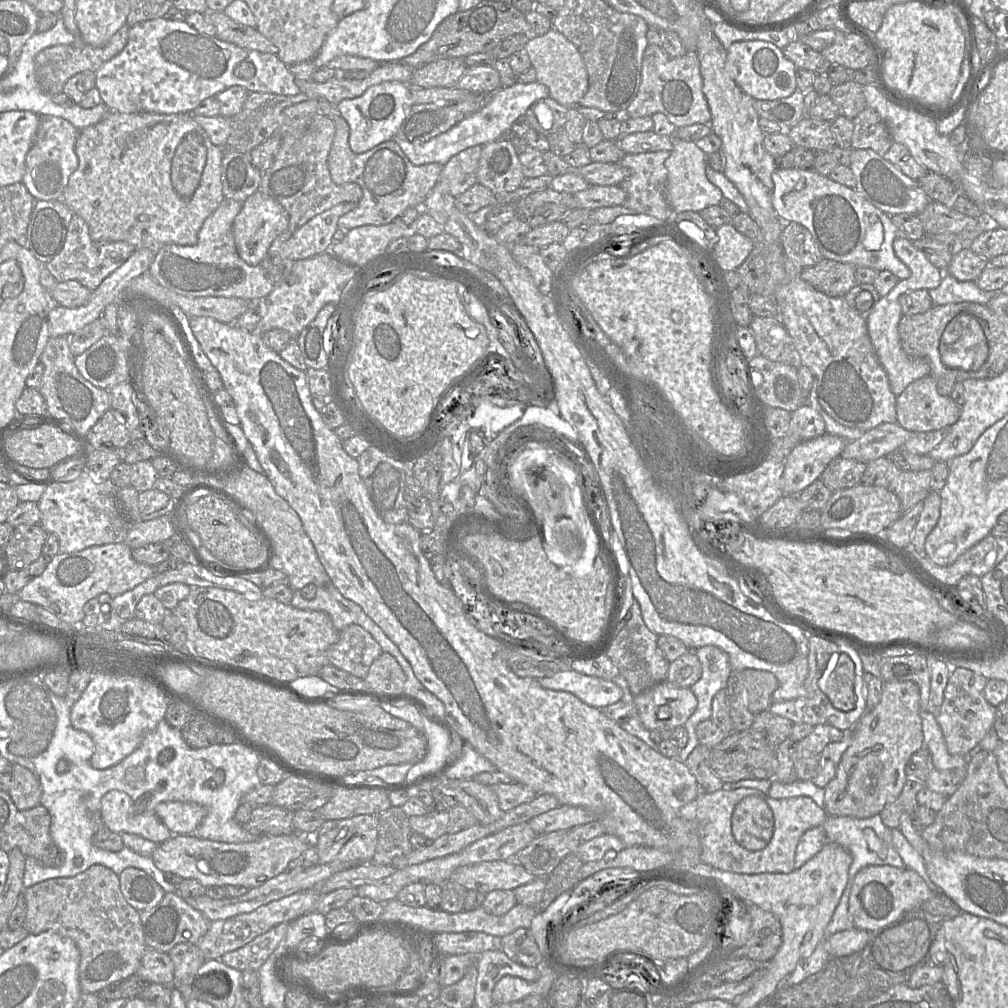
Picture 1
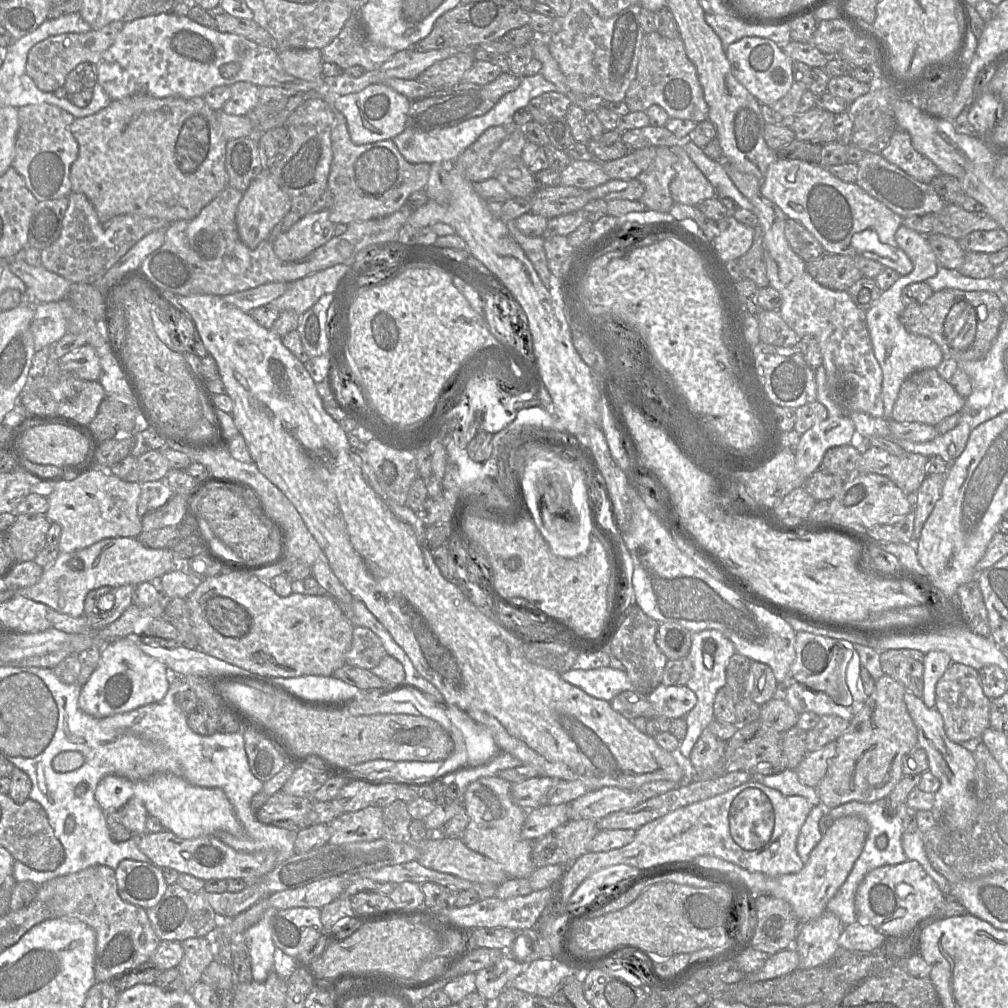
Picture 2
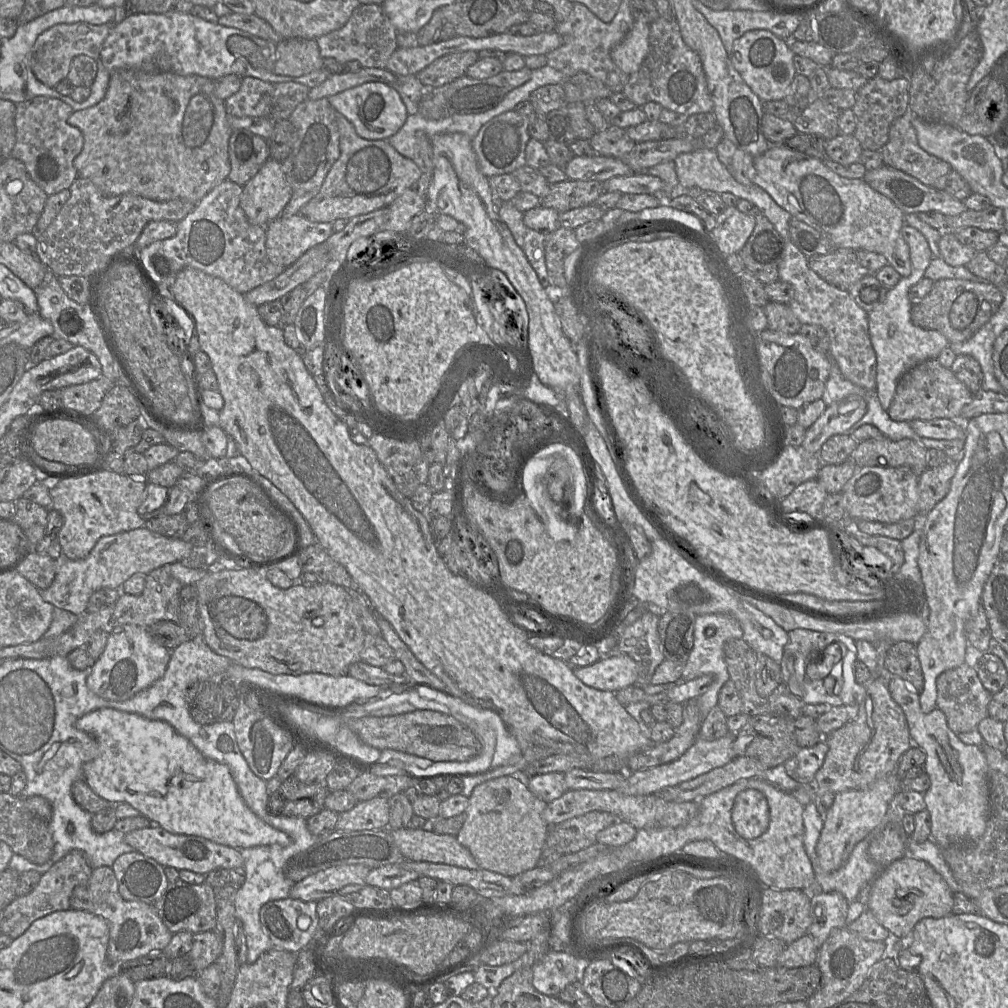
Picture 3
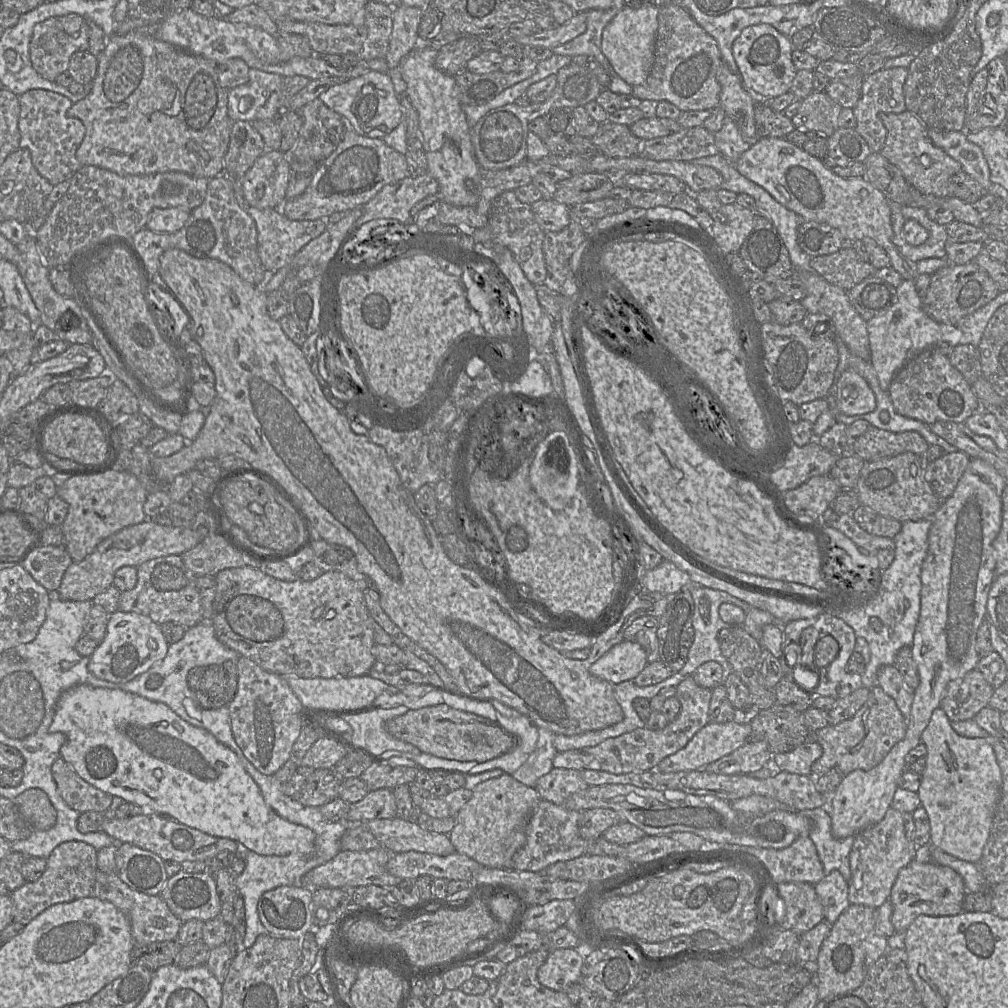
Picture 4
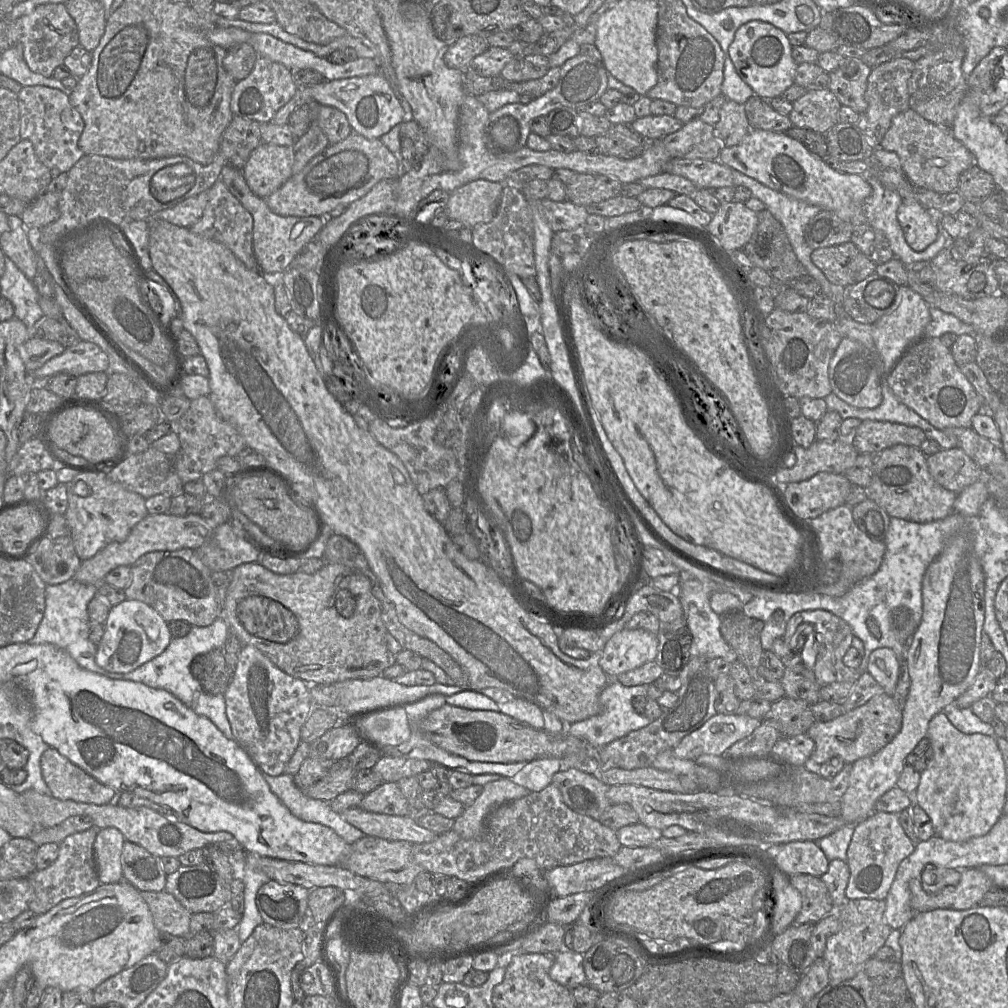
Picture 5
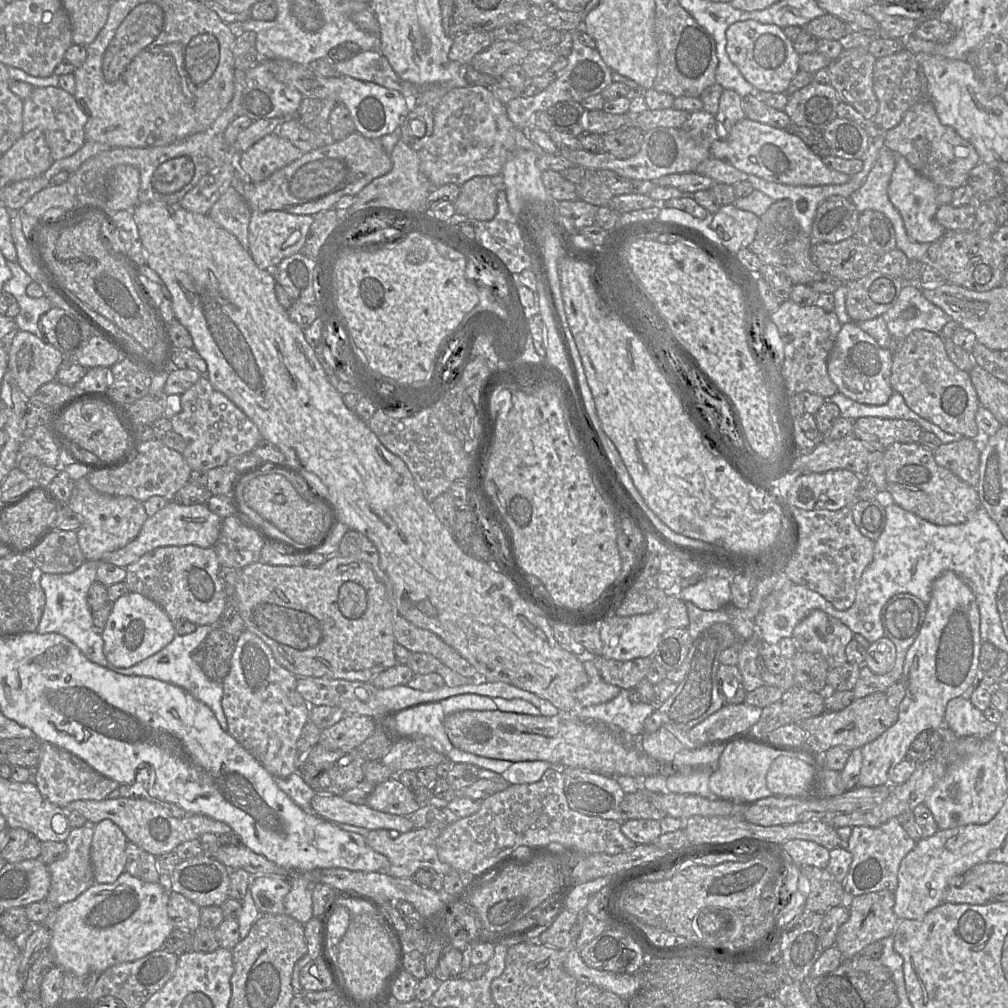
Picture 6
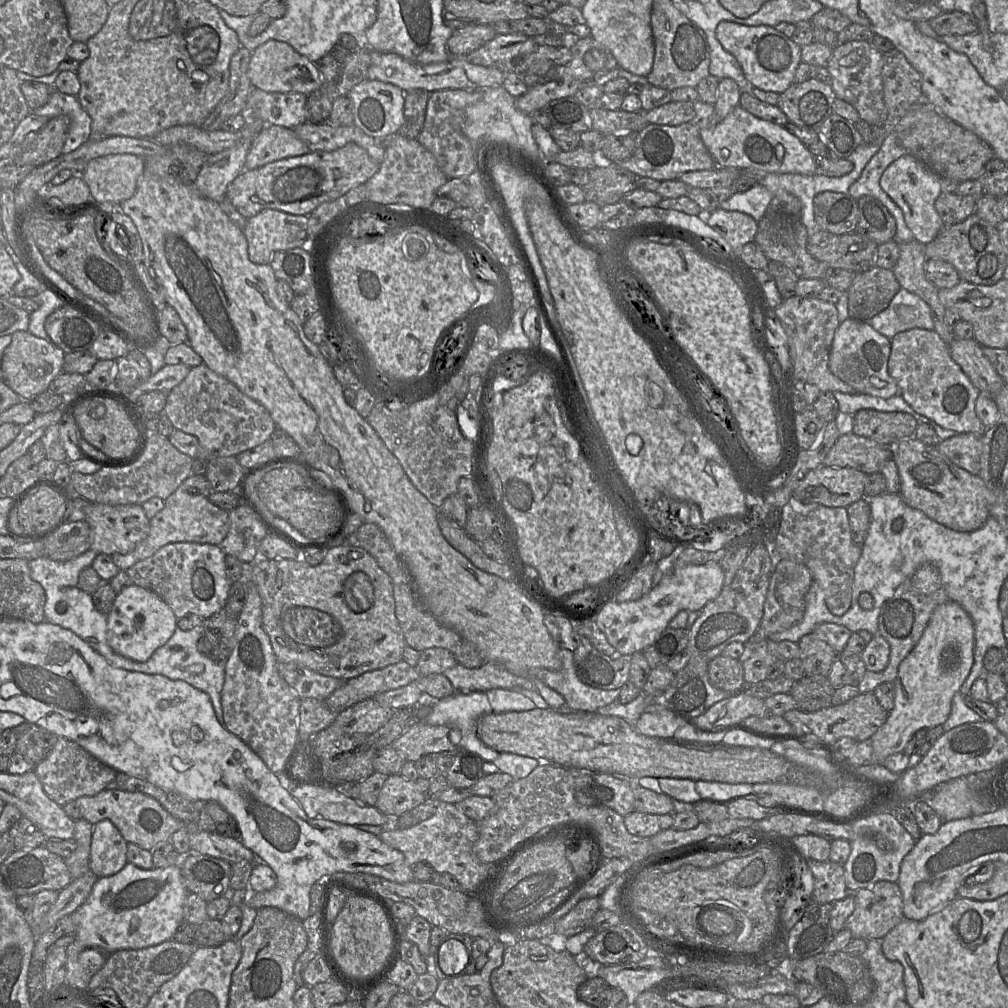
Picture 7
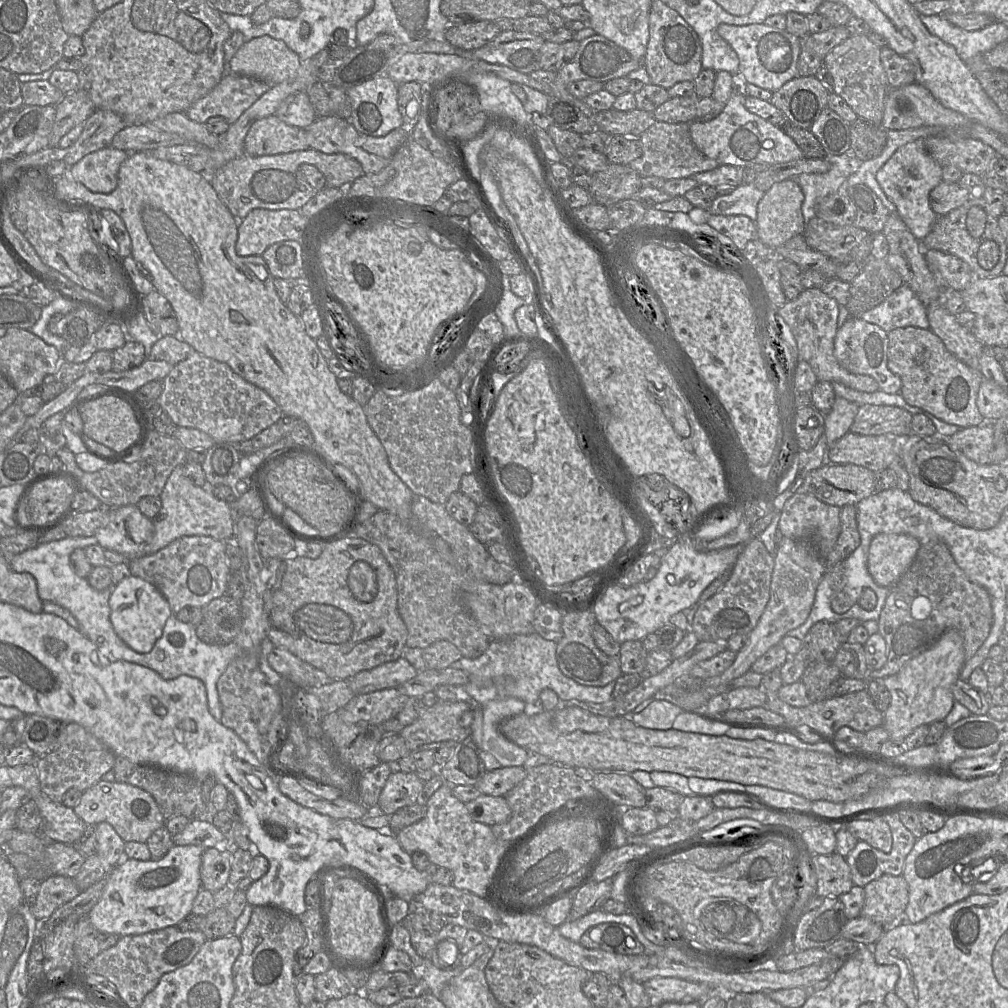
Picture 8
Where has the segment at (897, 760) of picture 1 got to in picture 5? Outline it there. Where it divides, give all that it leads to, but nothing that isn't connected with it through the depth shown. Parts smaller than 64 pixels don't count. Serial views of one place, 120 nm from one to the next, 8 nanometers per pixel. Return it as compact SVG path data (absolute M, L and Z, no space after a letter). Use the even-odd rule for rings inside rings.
M886 693L876 695L864 705L845 712L831 721L815 721L811 725L806 734L814 741L815 748L809 757L809 764L812 767L818 767L832 757L840 757L849 764L873 755L898 734L901 726L901 706Z

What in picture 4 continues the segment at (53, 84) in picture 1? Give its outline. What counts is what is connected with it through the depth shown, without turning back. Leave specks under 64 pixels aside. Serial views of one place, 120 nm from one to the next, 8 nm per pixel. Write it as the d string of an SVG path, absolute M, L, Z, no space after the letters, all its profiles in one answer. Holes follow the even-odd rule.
M71 13L51 17L37 23L30 40L30 60L34 70L43 78L55 81L56 77L67 71L70 58L75 52L89 49L89 27L80 15Z

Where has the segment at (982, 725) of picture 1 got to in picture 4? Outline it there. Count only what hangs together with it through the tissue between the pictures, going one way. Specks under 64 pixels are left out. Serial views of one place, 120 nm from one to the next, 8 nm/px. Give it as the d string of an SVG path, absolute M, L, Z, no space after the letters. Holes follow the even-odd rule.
M971 670L947 685L940 708L950 721L974 719L981 709L989 706L994 689L980 671Z

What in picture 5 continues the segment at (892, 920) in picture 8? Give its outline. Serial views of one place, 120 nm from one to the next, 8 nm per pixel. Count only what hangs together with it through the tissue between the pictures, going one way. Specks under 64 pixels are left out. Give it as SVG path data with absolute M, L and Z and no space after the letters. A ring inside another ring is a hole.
M856 899L847 900L841 908L835 910L839 920L839 930L827 939L822 958L829 972L829 984L838 984L853 978L865 962L873 958L885 944L892 932L892 928L884 918L885 909L885 900Z

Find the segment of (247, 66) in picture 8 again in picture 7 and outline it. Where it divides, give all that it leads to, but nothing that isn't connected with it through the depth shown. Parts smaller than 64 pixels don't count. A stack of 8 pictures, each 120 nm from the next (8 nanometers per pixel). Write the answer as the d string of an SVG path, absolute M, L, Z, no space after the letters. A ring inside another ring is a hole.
M268 40L252 51L248 78L252 86L266 92L298 92L306 96L324 85L324 80L312 61L288 43L278 40Z

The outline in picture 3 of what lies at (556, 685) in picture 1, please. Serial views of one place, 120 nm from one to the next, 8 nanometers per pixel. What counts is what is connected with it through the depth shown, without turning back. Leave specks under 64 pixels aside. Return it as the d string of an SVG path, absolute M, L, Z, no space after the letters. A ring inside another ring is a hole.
M613 652L589 666L574 668L574 674L589 687L615 693L636 684L638 665L627 654Z

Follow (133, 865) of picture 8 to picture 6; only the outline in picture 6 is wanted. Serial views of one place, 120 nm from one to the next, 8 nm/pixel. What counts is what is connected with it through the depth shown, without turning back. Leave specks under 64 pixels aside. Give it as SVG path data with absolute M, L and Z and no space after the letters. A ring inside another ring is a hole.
M124 871L114 883L95 883L73 901L56 909L56 921L50 940L53 965L64 973L70 972L83 976L91 972L103 973L108 968L124 962L132 962L163 948L175 929L168 915L170 891L165 879L149 883Z

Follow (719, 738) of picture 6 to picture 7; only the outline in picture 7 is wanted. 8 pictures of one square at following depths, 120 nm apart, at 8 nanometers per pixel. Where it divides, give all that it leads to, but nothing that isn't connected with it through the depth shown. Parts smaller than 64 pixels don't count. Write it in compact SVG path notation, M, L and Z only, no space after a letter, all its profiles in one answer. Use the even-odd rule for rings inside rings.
M746 691L734 693L728 698L716 702L708 708L703 714L688 719L696 728L702 731L720 731L736 725L745 725L741 723L749 716L763 716L765 715L765 701L763 699L754 697Z

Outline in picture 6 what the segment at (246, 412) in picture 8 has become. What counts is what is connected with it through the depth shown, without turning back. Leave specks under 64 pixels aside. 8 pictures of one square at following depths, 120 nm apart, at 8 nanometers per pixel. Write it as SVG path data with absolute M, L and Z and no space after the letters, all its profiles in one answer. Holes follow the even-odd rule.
M201 375L193 386L180 395L180 400L181 411L172 417L170 422L172 430L186 441L187 446L182 456L191 470L209 471L223 466L231 456L253 451L263 439L254 422L224 394L215 390L206 375Z

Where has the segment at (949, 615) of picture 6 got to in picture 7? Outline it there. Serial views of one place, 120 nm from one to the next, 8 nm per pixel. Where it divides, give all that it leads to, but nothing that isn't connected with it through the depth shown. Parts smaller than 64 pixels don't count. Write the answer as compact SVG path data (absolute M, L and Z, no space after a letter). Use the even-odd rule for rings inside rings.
M952 600L937 606L920 640L899 666L894 680L894 707L888 713L886 722L870 738L873 763L883 764L888 756L903 752L918 730L946 722L952 698L960 691L971 671L974 645L974 624L963 607Z

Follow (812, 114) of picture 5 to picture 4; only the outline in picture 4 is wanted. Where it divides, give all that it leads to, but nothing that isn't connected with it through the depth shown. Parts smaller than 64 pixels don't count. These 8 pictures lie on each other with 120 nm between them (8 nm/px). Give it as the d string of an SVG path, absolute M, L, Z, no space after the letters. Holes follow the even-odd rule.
M812 91L802 99L797 114L792 118L795 128L832 135L839 128L842 107L825 91Z

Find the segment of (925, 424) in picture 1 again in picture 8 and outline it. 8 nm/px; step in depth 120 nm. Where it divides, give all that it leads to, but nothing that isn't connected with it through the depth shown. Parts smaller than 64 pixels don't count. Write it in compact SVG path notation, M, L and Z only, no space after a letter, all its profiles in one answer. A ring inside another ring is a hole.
M907 326L893 329L887 335L887 366L901 379L900 394L908 404L960 428L978 426L987 421L976 403L984 379L979 370L970 368L951 354L930 328Z

